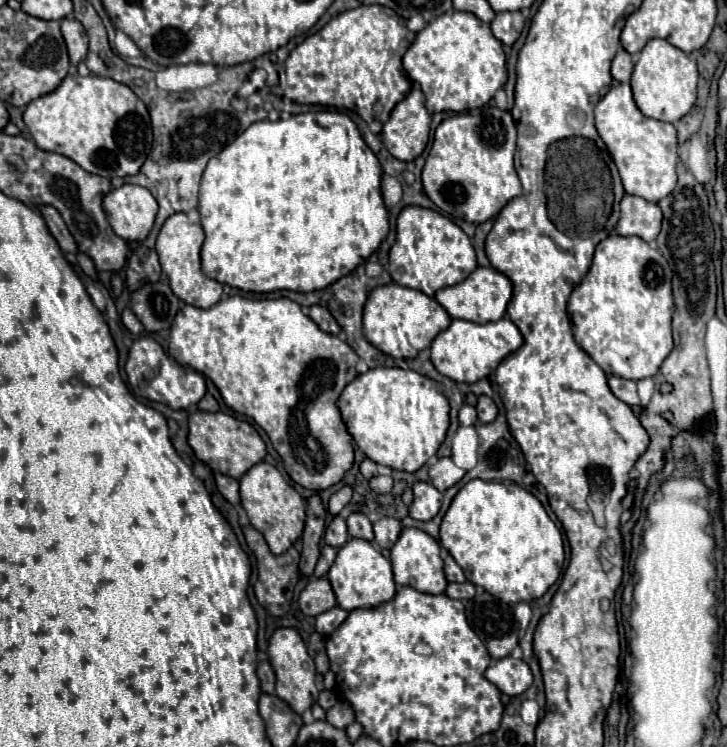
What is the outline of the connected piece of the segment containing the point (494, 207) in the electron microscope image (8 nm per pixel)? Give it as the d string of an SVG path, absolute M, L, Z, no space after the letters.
M489 104L475 114L459 114L445 118L435 130L435 140L425 160L421 176L425 194L435 202L435 206L439 206L439 210L443 210L453 218L465 218L467 222L473 224L481 224L489 218L495 218L511 198L517 198L523 192L513 166L513 156L515 156L515 122L507 110L499 110L497 106Z

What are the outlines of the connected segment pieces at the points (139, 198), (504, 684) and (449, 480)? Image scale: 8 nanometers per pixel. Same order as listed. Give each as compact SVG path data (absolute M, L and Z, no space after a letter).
M123 184L103 196L103 210L117 236L141 242L153 228L157 202L147 188Z
M513 656L493 660L485 670L485 678L507 696L523 694L533 682L529 666L523 660L515 660Z
M437 458L437 460L429 466L431 484L433 484L439 492L445 492L447 488L451 488L451 486L457 484L463 476L465 476L465 470L459 468L459 466L455 466L455 462L451 462L451 458Z

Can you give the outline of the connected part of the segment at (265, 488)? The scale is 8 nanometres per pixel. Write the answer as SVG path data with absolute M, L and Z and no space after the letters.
M259 462L247 474L243 474L243 478L239 480L239 486L241 486L241 504L251 524L267 540L271 552L273 554L287 552L293 546L293 542L303 534L303 526L305 526L303 498L293 490L293 486L285 482L281 472L267 462Z

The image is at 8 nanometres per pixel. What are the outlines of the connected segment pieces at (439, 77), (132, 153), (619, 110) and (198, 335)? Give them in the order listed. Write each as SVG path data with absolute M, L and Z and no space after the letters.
M457 10L435 18L417 32L415 42L403 56L403 68L411 80L421 84L429 114L479 108L507 82L503 44L491 34L491 26L471 12Z
M67 74L53 92L27 104L23 120L41 150L63 154L83 170L105 178L137 174L153 142L151 120L145 104L129 86L97 74Z
M615 84L595 106L595 126L605 142L627 194L659 202L677 184L677 130L669 122L659 122L641 114L629 84Z
M229 296L229 298L223 298L219 300L215 306L203 310L203 308L197 308L197 306L191 306L191 304L185 304L179 314L175 316L175 322L171 324L171 330L169 330L169 354L171 358L175 358L179 364L185 364L197 372L201 372L203 376L211 378L211 382L219 388L225 404L229 408L233 408L235 412L241 412L249 418L253 418L269 436L273 448L279 452L279 456L283 458L283 464L285 464L285 470L289 472L289 476L301 484L303 488L309 488L309 490L325 490L329 486L333 486L335 482L339 482L343 478L343 472L347 472L353 464L353 444L351 444L351 436L341 420L341 414L337 410L337 398L339 394L343 392L343 388L357 376L355 372L355 364L359 360L359 356L355 354L355 350L351 350L351 346L347 342L343 342L339 336L333 336L333 334L327 334L323 330L319 330L319 326L315 326L315 322L305 316L301 312L301 306L289 298L277 298L277 300L269 300L269 298L241 298L241 296Z

